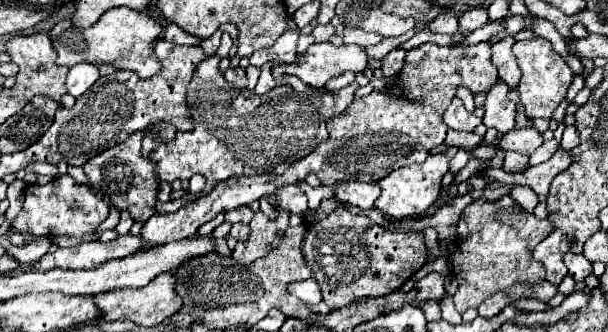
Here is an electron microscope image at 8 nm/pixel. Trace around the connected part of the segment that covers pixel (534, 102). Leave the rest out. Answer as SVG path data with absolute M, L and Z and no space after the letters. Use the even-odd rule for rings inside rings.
M535 38L535 40L525 40L525 42L515 42L513 44L513 56L517 58L517 64L523 72L521 76L521 102L525 106L527 118L545 118L551 120L555 108L561 104L561 100L567 94L569 84L573 82L573 70L565 64L563 58L559 58L551 42L545 38ZM555 56L555 58L553 58Z

